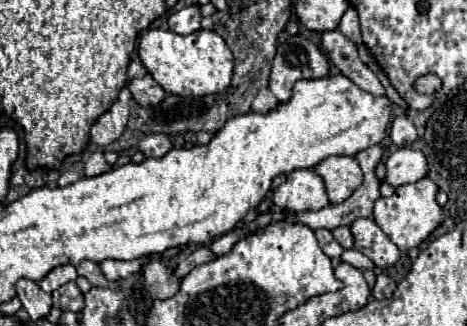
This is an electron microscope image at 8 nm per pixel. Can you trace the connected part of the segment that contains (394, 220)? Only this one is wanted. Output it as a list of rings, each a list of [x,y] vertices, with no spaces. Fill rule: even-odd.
[[[423,178],[415,184],[399,186],[399,188],[395,188],[393,196],[379,198],[375,202],[373,220],[401,250],[415,248],[443,222],[443,210],[441,210],[441,206],[437,206],[435,194],[437,194],[437,184],[429,178]]]

